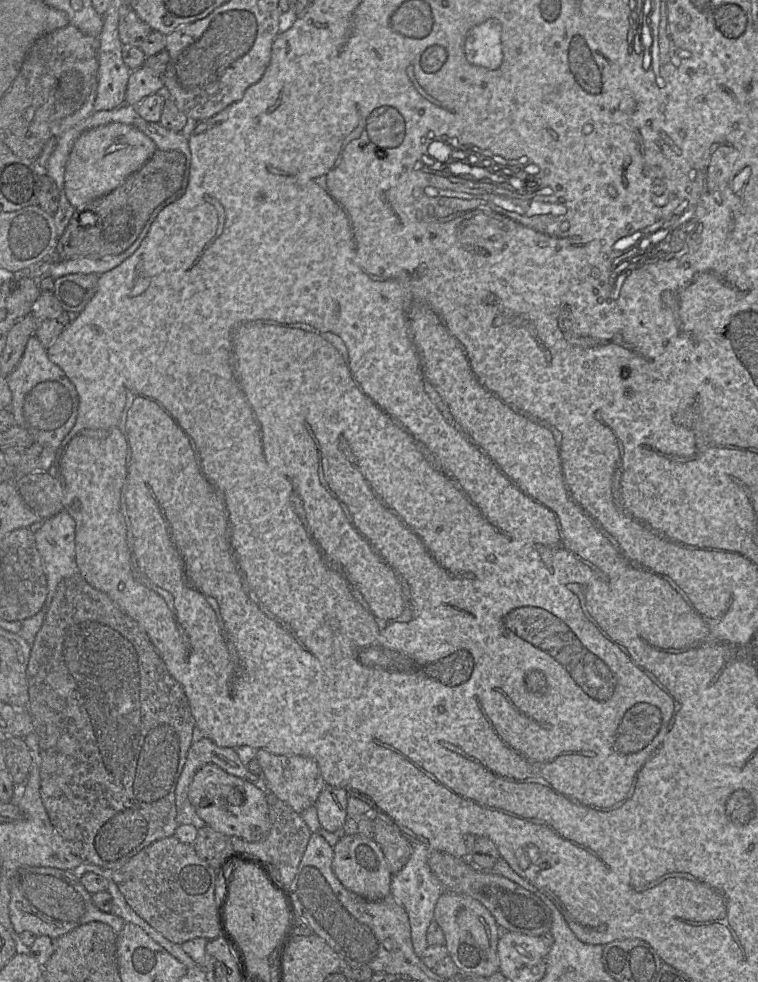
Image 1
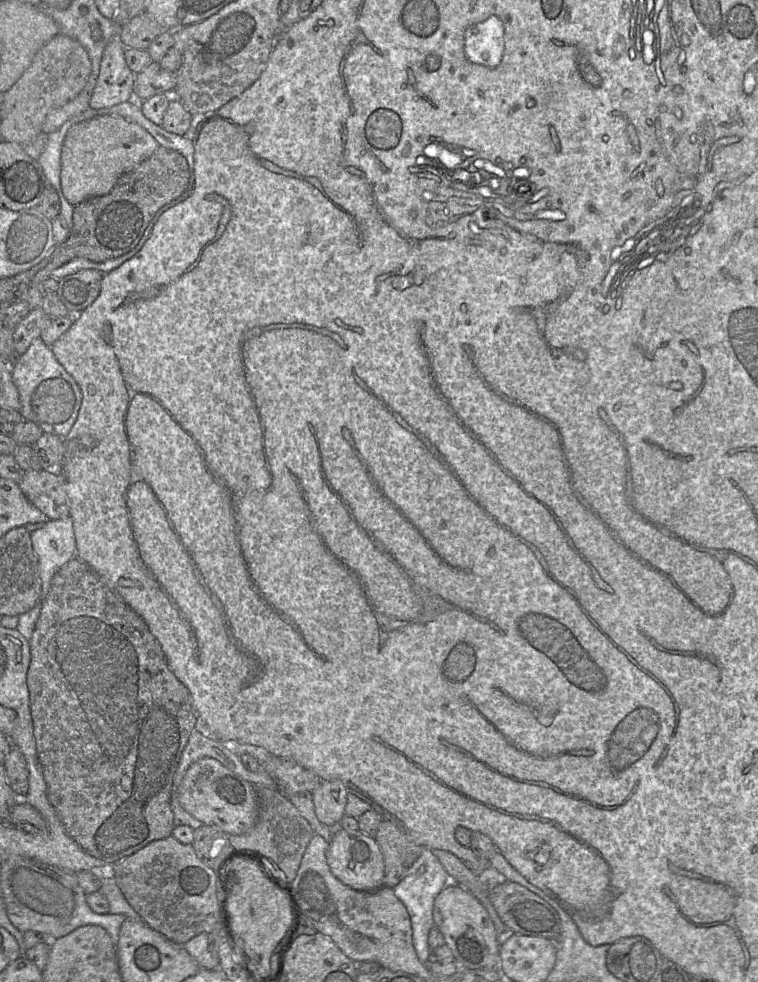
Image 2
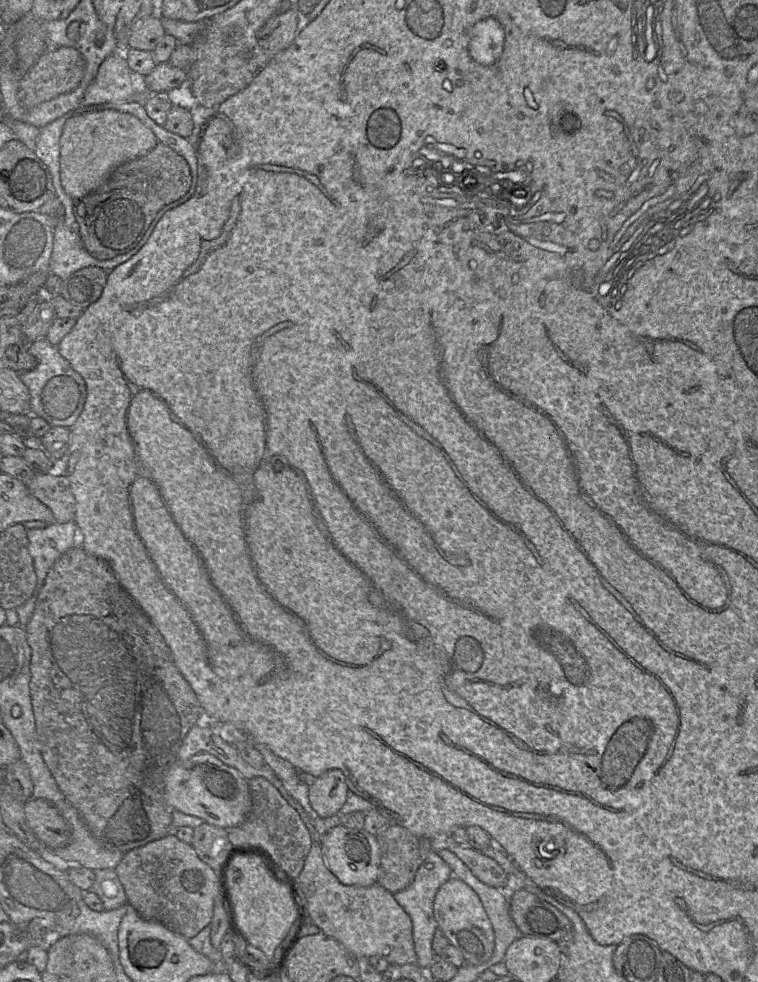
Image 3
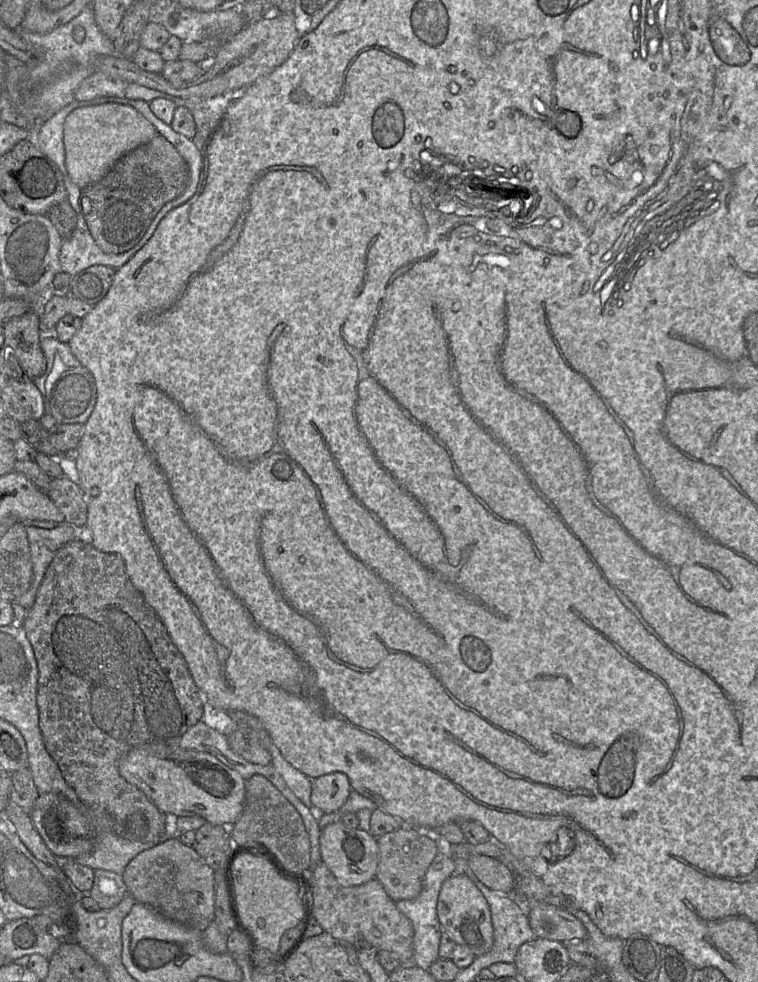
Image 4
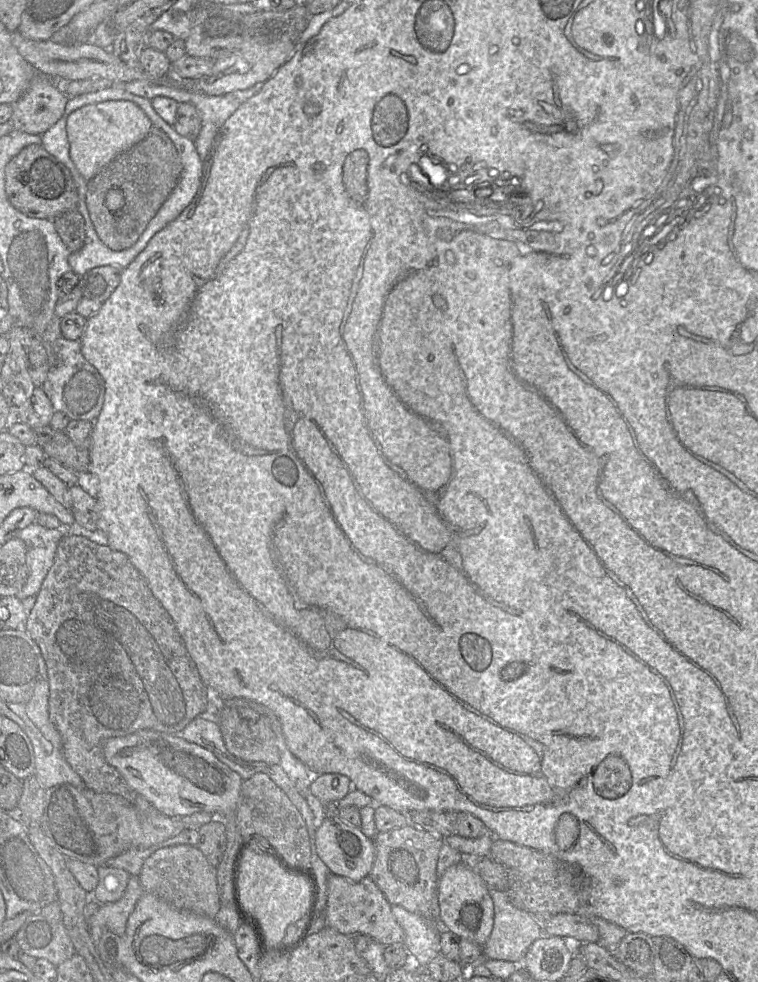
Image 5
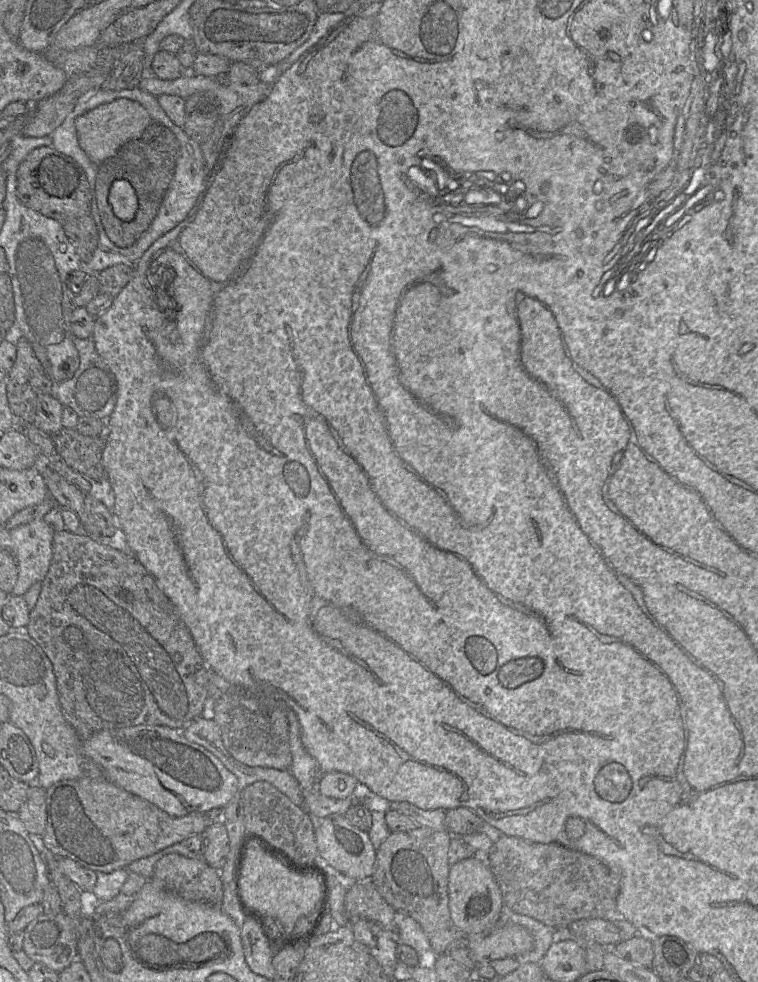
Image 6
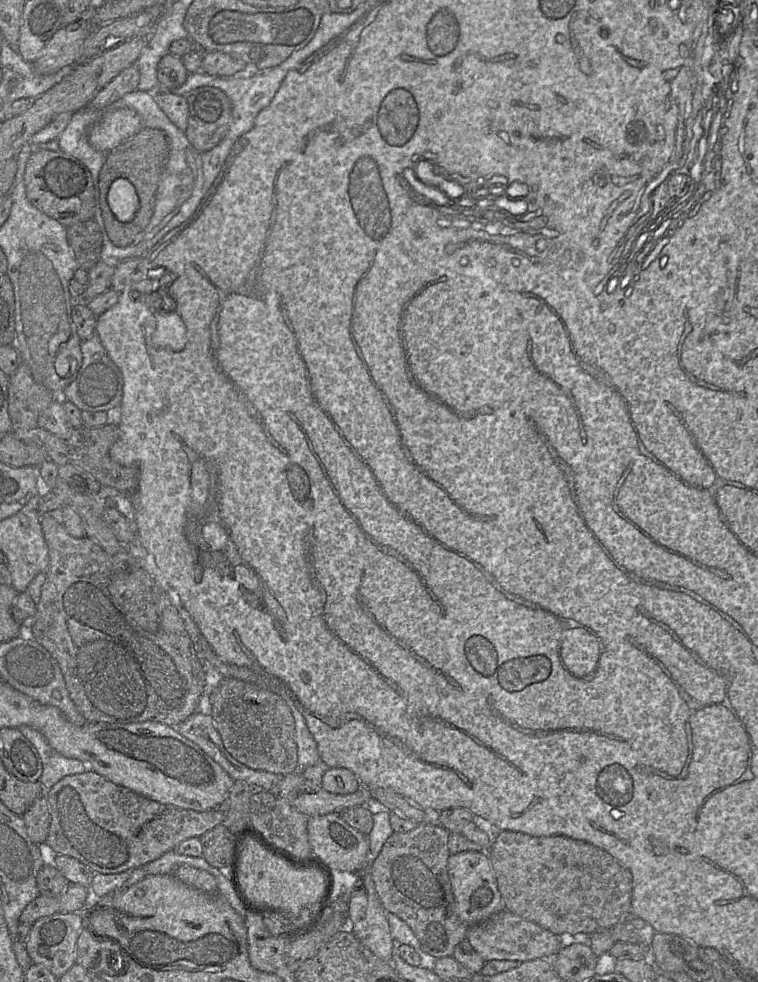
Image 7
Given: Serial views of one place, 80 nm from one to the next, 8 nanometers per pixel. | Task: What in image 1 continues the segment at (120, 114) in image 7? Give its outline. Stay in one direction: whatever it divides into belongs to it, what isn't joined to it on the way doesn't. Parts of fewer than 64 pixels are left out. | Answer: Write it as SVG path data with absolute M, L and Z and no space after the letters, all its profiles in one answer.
M113 122L84 132L76 140L66 165L64 191L68 201L76 208L112 192L156 150L151 138L127 124Z

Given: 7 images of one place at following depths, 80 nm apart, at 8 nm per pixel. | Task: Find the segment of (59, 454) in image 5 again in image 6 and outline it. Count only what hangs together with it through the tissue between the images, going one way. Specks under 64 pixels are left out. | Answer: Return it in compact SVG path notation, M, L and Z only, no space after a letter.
M64 427L59 432L49 435L51 435L58 455L70 468L96 481L108 479L102 464L102 455L107 438L106 427L105 432L97 436L85 436L80 434L75 428L68 429Z

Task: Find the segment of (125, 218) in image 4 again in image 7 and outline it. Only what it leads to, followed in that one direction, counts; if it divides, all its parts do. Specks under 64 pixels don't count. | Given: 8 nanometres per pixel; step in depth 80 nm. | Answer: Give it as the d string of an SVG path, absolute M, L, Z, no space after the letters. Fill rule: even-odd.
M143 127L133 137L106 153L106 160L99 172L97 189L98 205L106 232L111 242L117 247L126 247L148 225L155 208L156 193L161 175L169 157L168 138L160 129ZM118 178L129 180L135 187L139 198L139 209L135 217L129 222L119 221L107 202L111 184Z

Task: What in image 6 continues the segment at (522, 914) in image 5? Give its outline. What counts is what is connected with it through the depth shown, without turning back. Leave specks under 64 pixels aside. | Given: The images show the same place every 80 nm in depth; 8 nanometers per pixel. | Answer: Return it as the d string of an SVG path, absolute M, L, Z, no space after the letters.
M504 905L500 913L500 923L521 925L525 927L534 938L534 946L530 951L514 957L520 965L525 963L540 963L553 943L554 928L551 928L532 917L516 913Z

